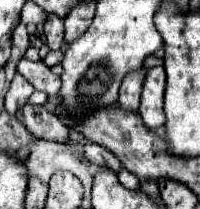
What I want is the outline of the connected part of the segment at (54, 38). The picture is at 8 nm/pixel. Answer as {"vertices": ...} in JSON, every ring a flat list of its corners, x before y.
{"vertices":[[49,16,43,24,43,34,51,50,59,50,63,44,63,20,59,16]]}

